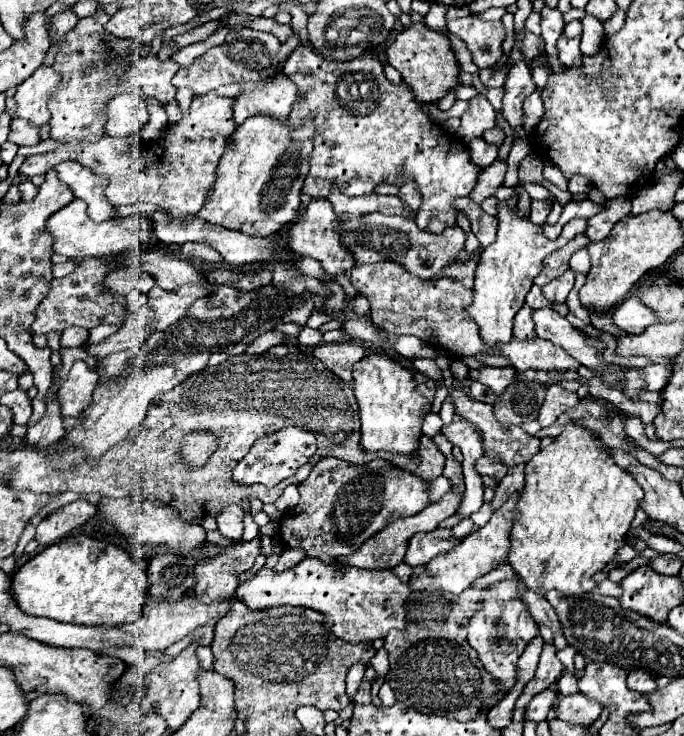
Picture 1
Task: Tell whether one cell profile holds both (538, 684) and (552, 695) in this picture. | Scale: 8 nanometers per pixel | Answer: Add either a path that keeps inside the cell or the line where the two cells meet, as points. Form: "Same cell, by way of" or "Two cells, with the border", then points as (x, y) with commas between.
Two cells, with the border (524, 723), (525, 714), (531, 700), (551, 687)

